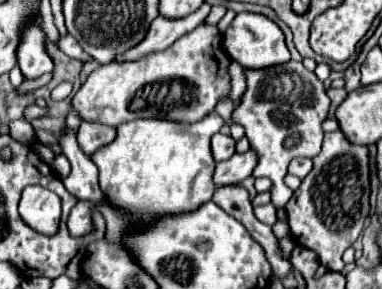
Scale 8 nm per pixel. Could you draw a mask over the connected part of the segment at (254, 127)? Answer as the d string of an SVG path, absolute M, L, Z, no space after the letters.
M284 62L260 70L244 70L246 92L240 104L234 108L228 124L240 124L246 130L246 138L258 156L254 176L266 176L272 180L272 204L284 208L292 196L292 190L284 184L286 168L292 158L314 158L322 146L322 120L328 116L330 98L324 84L314 72L306 70L302 62Z

